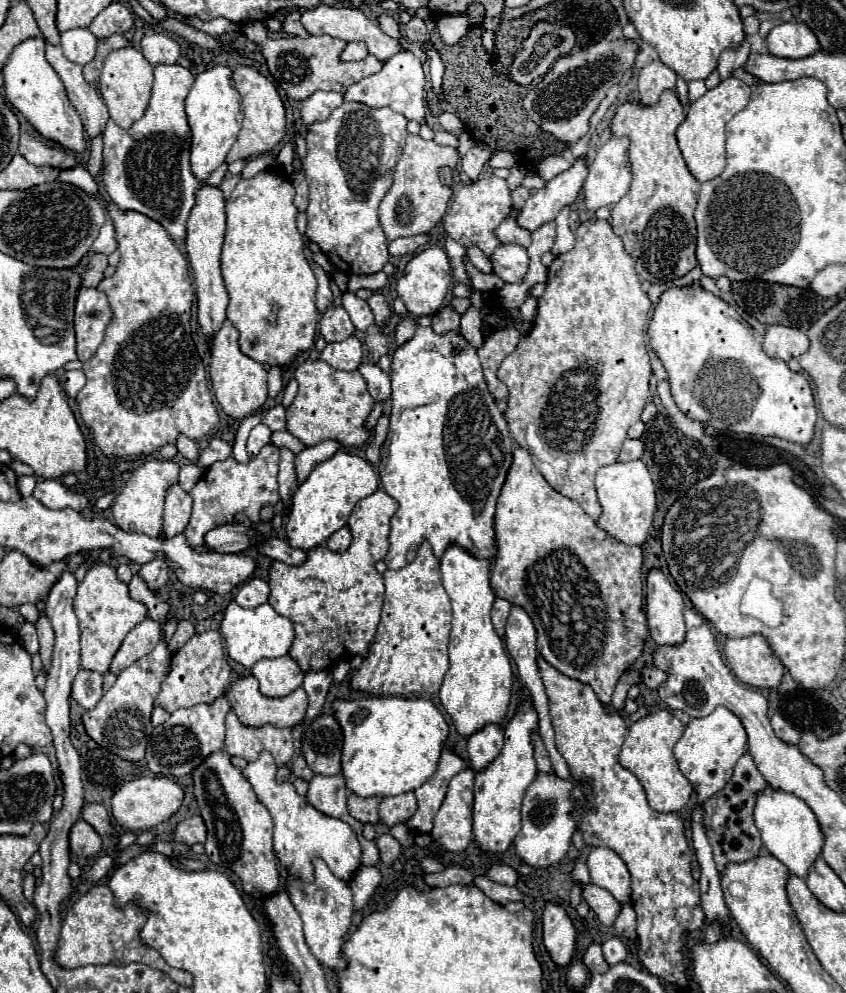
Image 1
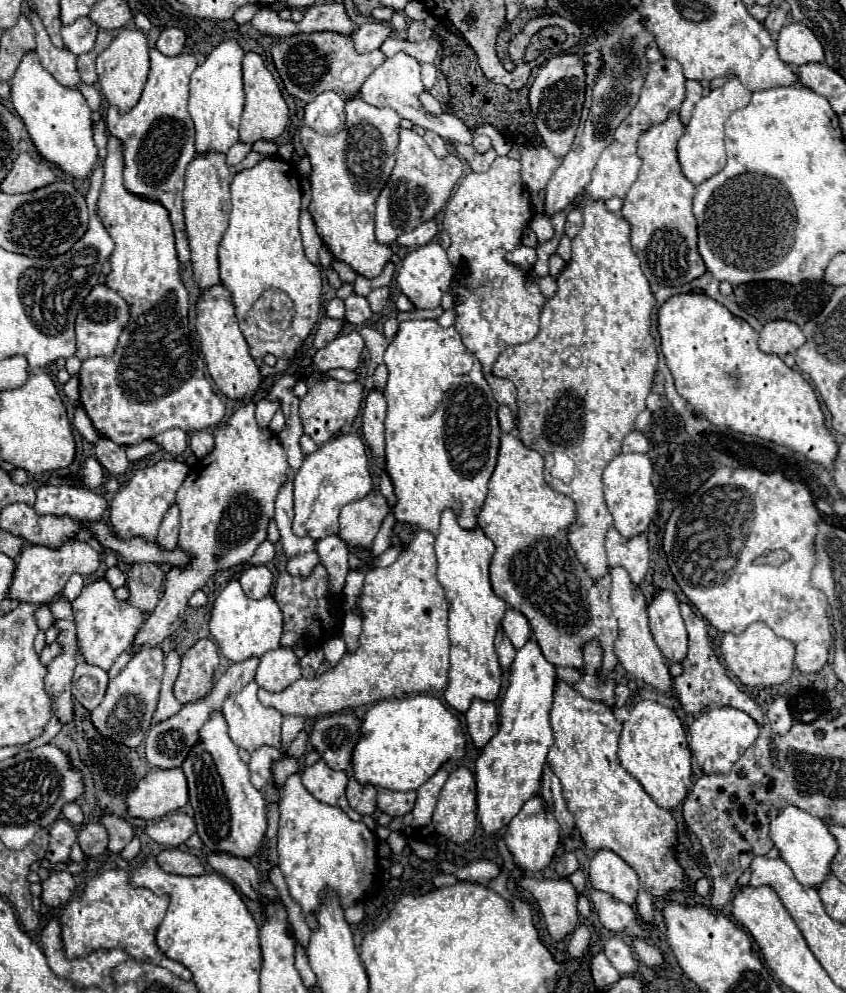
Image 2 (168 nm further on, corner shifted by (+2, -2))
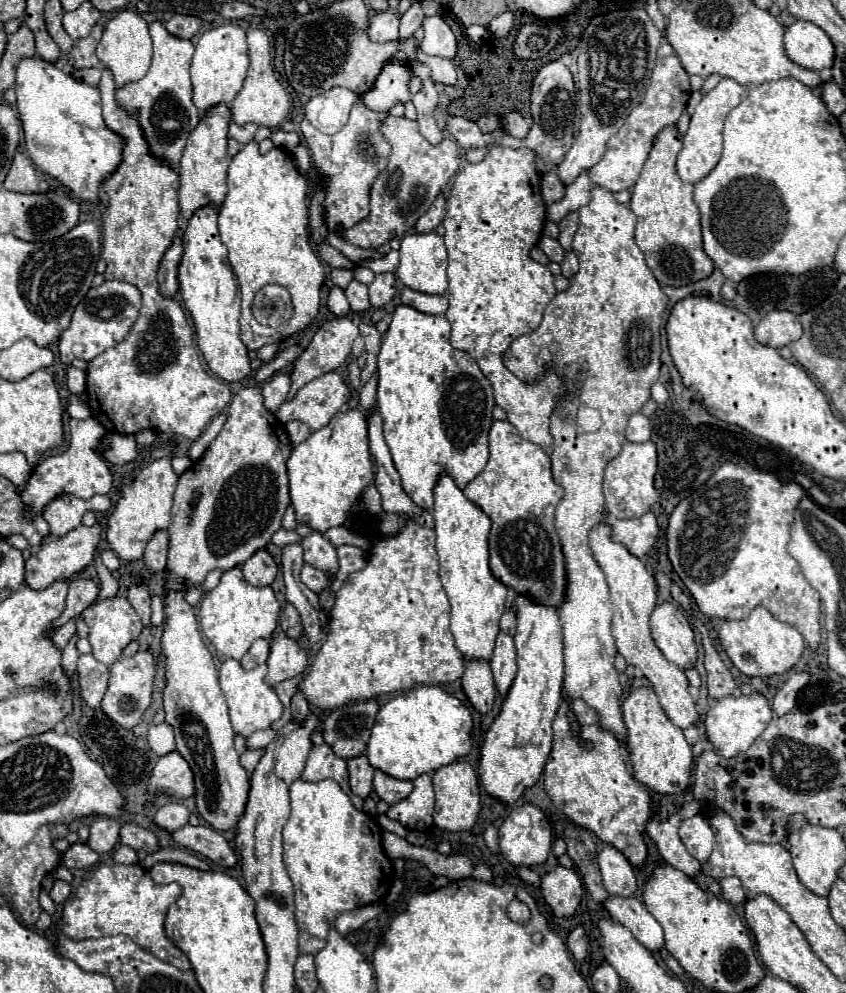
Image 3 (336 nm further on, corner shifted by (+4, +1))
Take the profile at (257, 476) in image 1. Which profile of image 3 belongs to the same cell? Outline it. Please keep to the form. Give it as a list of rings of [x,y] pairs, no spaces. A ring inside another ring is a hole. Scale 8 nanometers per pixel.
[[[260,384],[240,388],[228,406],[228,420],[216,440],[178,480],[172,506],[174,518],[168,526],[168,568],[172,568],[176,580],[188,580],[188,588],[198,586],[210,570],[240,566],[256,550],[270,544],[290,506],[286,460],[292,448],[284,424],[264,408]],[[196,490],[202,496],[192,508],[192,520],[184,520]]]

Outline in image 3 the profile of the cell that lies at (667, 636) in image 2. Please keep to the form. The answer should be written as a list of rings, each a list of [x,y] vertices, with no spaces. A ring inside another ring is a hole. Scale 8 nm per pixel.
[[[666,602],[658,604],[650,616],[650,628],[652,638],[666,660],[670,660],[682,670],[694,666],[698,658],[694,630],[690,628],[680,608]]]

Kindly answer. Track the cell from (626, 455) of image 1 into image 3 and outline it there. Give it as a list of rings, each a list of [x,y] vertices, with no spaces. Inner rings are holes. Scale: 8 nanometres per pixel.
[[[636,412],[626,428],[626,440],[630,442],[644,442],[650,438],[650,420],[642,412]]]

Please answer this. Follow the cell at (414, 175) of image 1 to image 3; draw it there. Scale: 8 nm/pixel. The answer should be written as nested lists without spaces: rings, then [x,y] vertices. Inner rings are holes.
[[[386,116],[380,122],[380,132],[390,142],[392,152],[388,166],[372,184],[370,214],[352,228],[340,230],[340,236],[346,242],[360,248],[378,248],[394,236],[402,238],[408,230],[414,228],[416,220],[432,206],[436,196],[460,168],[460,146],[456,144],[456,140],[444,138],[438,146],[434,146],[426,138],[422,138],[416,120]]]

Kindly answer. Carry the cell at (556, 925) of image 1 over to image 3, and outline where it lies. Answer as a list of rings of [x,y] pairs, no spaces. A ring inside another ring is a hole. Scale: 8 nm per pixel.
[[[556,866],[542,878],[540,888],[556,916],[572,916],[582,900],[582,882],[574,868]]]

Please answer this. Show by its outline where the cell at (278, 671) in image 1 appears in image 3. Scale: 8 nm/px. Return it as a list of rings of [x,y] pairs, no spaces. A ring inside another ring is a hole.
[[[276,636],[272,640],[272,652],[268,658],[268,684],[276,686],[282,680],[302,674],[308,666],[306,650],[288,636]]]

